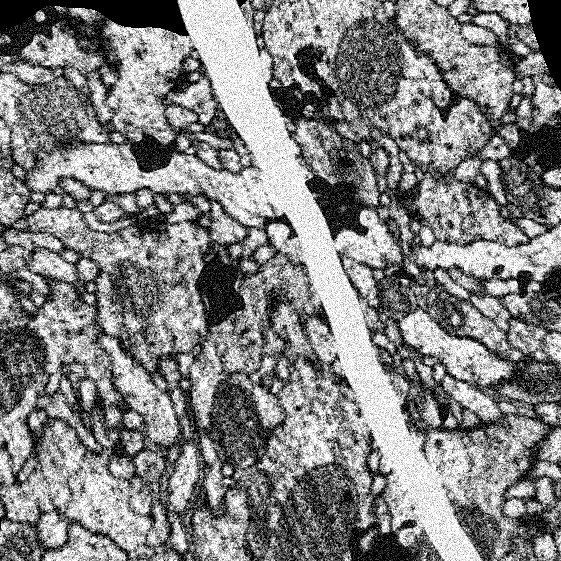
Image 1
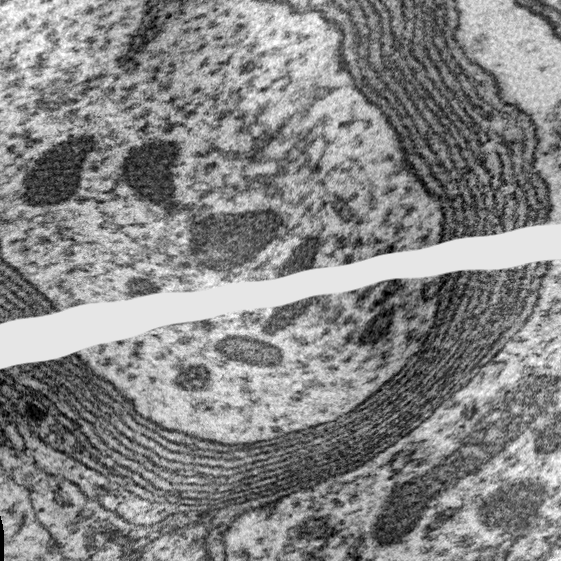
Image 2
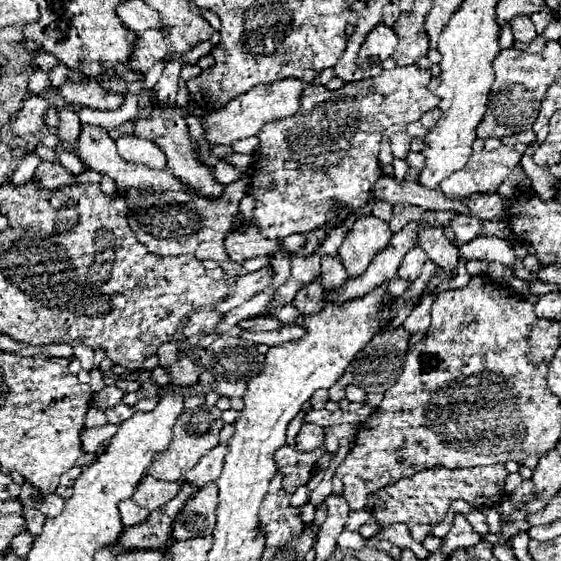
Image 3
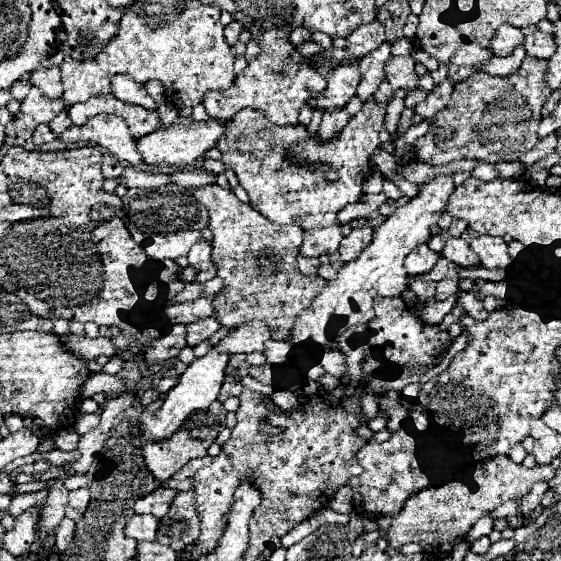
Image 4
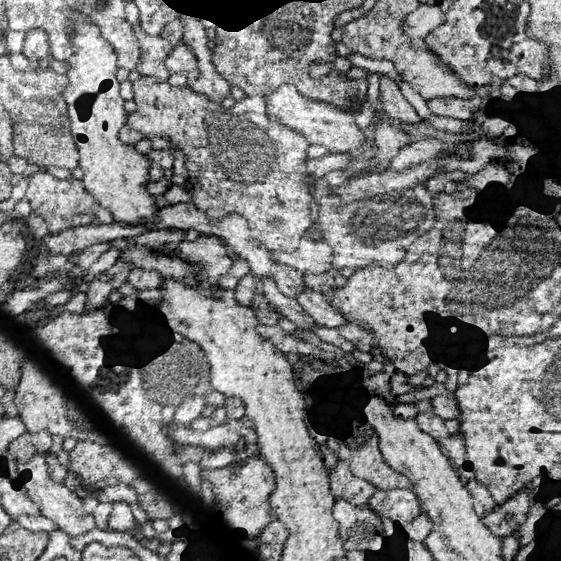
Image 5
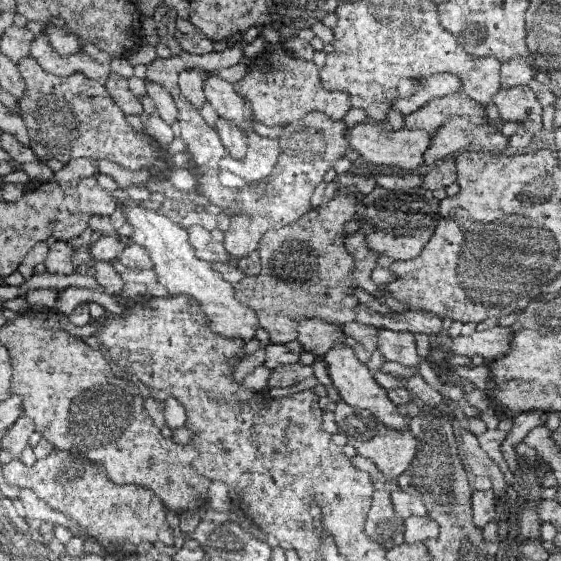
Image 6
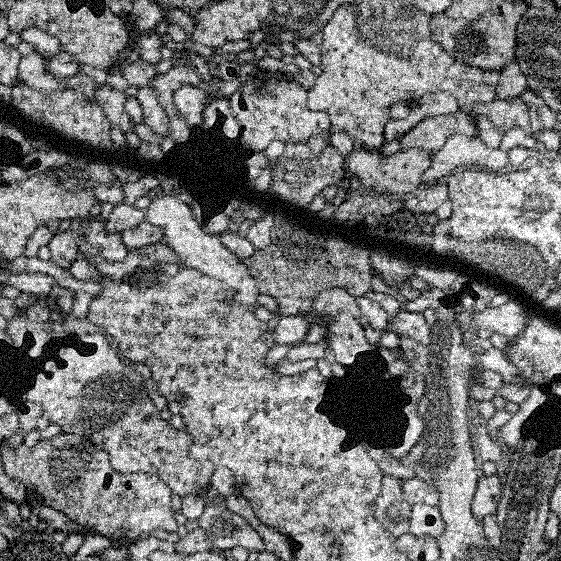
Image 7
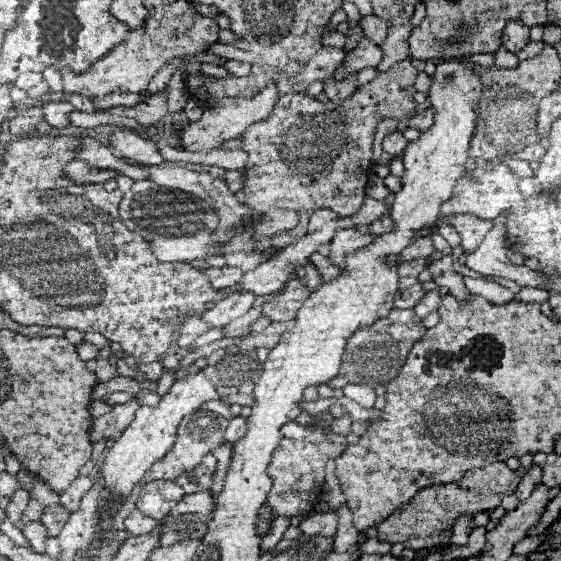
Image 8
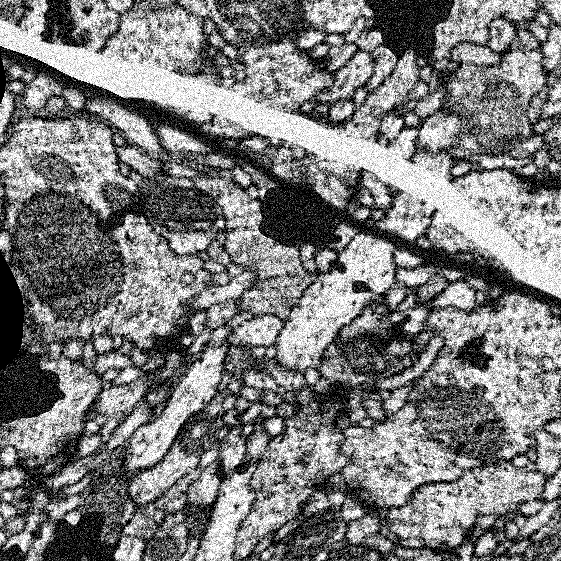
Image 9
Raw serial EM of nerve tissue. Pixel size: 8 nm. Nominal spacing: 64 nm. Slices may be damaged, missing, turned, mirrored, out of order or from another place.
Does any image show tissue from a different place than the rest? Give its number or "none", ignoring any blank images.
2

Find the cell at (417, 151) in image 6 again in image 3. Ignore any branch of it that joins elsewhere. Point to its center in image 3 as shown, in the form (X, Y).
(276, 102)

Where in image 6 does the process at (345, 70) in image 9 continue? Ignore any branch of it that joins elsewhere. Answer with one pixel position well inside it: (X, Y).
(231, 107)

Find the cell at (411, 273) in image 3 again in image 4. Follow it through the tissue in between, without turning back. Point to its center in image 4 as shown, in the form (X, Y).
(421, 260)

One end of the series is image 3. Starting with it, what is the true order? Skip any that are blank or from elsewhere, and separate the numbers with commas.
3, 5, 8, 1, 9, 4, 6, 7

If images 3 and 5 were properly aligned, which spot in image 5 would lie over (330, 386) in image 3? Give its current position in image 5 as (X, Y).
(223, 392)

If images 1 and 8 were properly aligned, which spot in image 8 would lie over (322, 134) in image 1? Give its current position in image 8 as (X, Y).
(411, 341)

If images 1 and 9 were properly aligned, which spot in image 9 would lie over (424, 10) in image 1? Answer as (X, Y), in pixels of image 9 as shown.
(510, 492)

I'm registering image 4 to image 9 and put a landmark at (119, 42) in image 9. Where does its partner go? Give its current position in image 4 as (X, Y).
(125, 40)

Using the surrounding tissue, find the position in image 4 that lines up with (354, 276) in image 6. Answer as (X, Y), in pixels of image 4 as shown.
(206, 276)

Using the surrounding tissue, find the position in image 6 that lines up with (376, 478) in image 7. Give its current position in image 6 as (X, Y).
(370, 493)

